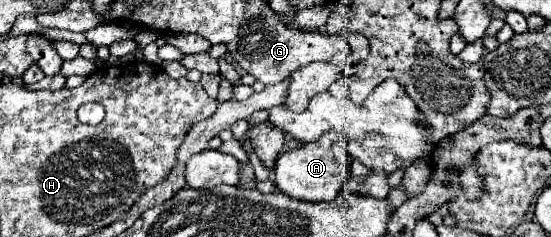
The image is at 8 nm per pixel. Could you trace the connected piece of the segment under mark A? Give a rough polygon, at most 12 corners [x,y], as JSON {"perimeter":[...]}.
{"perimeter":[[340,133],[282,153],[280,193],[332,201],[350,177]]}

